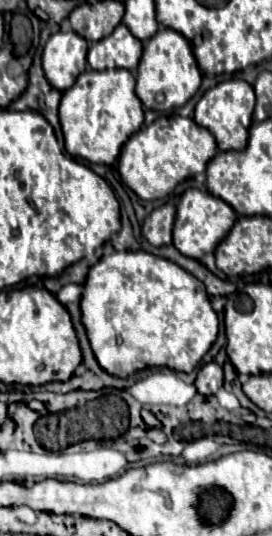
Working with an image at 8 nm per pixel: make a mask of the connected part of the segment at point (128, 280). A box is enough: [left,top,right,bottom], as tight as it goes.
[80,250,218,378]

